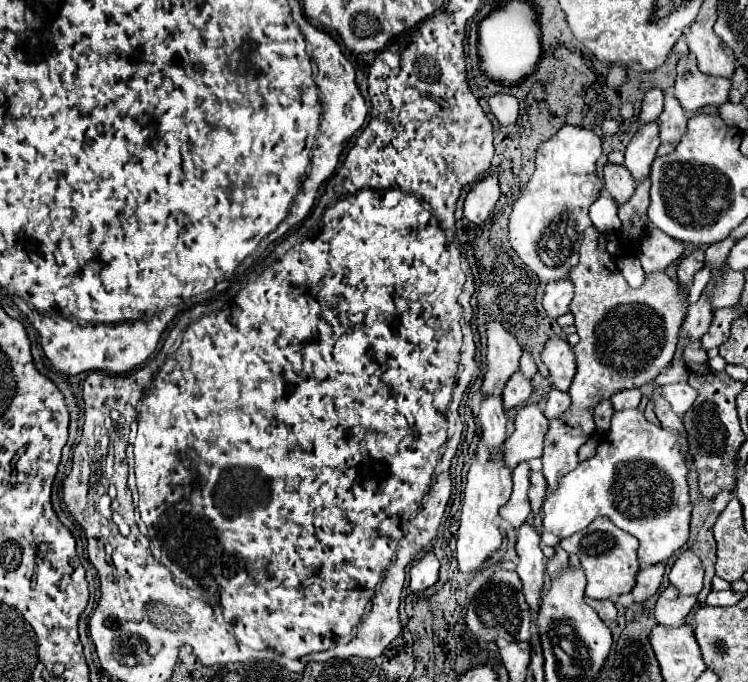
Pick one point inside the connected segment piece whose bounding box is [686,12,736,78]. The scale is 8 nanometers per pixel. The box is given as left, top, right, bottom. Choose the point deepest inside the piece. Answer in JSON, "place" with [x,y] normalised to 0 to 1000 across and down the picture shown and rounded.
{"place":[956,85]}

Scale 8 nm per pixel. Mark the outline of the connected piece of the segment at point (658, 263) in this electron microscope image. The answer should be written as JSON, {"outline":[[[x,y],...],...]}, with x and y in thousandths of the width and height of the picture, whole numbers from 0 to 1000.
{"outline":[[[866,331],[866,343],[858,352],[858,364],[853,361],[853,381],[858,384],[861,399],[888,396],[896,387],[904,387],[914,372],[914,355],[885,343],[885,337]]]}

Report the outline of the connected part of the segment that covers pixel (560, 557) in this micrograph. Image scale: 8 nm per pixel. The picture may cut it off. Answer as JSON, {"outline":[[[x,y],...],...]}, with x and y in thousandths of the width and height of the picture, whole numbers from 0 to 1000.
{"outline":[[[743,801],[743,815],[730,824],[730,840],[735,848],[742,848],[757,830],[759,830],[759,812],[749,801]]]}

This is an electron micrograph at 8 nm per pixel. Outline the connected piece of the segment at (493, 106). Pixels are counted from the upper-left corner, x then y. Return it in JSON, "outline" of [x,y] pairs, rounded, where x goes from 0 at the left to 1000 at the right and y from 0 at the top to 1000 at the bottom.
{"outline":[[[660,138],[658,144],[652,144],[652,155],[658,170],[666,176],[666,182],[671,185],[682,185],[690,179],[693,173],[693,147],[687,141],[679,138]]]}

